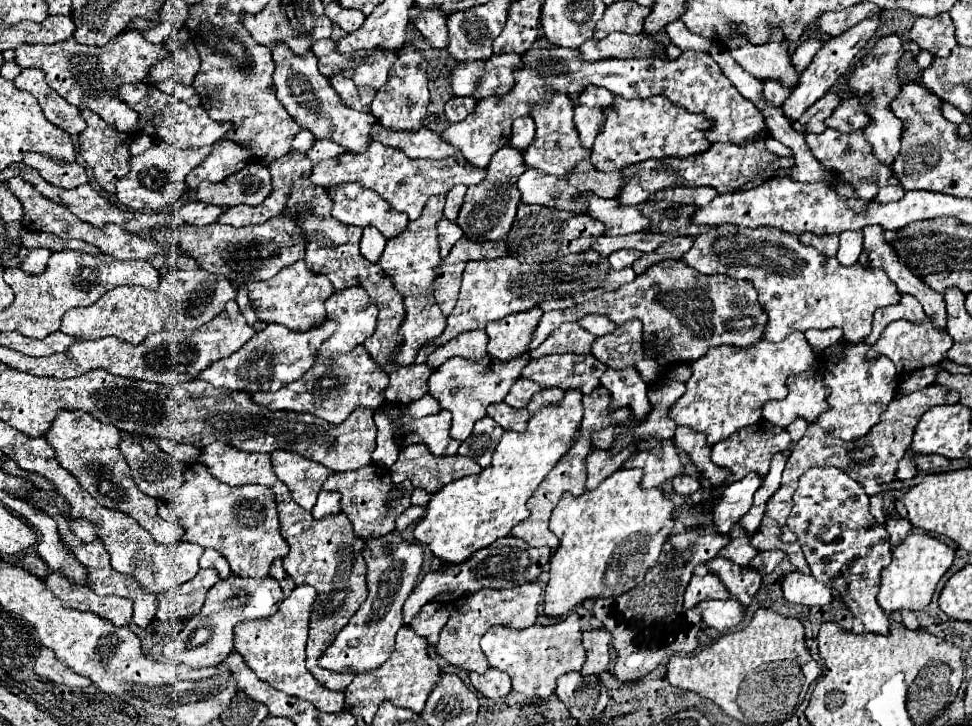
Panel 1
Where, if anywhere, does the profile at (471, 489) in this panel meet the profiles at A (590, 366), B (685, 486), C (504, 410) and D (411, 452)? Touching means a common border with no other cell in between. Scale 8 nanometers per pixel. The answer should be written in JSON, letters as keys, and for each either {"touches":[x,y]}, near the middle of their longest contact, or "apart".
{"A":{"touches":[575,388]},"B":"apart","C":{"touches":[519,431]},"D":{"touches":[456,479]}}

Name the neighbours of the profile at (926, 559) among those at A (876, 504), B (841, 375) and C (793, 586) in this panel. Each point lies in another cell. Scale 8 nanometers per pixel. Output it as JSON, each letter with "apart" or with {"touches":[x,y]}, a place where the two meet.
{"A":"apart","B":"apart","C":"apart"}

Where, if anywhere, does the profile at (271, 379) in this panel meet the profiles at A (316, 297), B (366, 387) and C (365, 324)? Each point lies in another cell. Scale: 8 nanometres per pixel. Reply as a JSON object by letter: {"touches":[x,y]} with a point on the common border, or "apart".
{"A":{"touches":[297,331]},"B":{"touches":[285,385]},"C":{"touches":[327,339]}}

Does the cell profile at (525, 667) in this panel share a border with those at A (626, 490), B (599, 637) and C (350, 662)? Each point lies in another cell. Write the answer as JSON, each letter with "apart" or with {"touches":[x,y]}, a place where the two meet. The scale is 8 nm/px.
{"A":{"touches":[566,613]},"B":{"touches":[585,651]},"C":"apart"}

